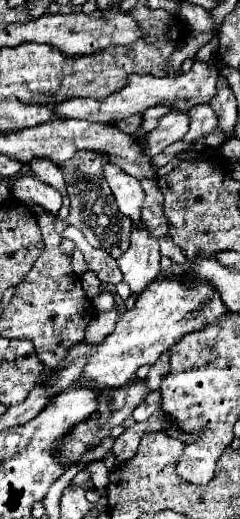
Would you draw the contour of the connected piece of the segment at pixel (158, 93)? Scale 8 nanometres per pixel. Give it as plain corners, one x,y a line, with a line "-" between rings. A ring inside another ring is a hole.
194,62
192,70
176,76
176,78
158,78
158,76
138,76
130,74
126,80
126,86
114,94
110,94
104,100
92,100
92,98
70,98
70,102
62,102
62,106
54,106
54,114
58,118
74,118
74,120
88,120
88,122
100,122
100,124
114,124
118,120
124,120
132,114
142,114
142,110
150,106
168,106
170,110
188,110
194,104
208,104
210,98
216,92
216,78
218,70
214,64

